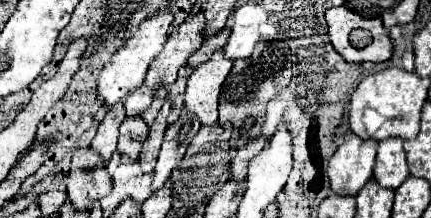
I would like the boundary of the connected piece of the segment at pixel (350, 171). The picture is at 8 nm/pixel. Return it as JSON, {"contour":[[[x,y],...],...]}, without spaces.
{"contour":[[[347,133],[345,141],[329,159],[331,189],[339,193],[357,195],[357,191],[373,177],[377,143],[373,139],[359,139]]]}

